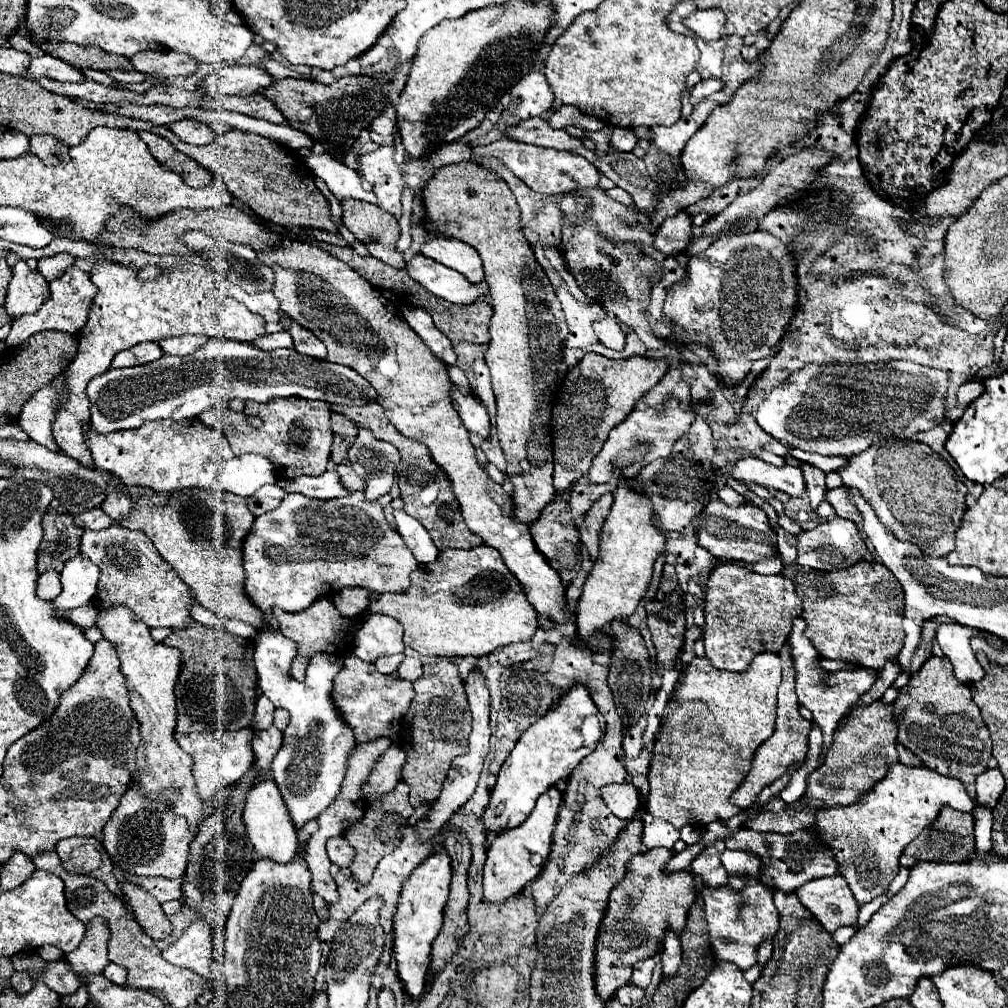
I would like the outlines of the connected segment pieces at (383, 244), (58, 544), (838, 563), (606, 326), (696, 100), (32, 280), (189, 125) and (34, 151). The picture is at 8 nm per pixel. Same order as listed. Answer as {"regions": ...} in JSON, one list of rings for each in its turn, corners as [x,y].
{"regions":[[[[345,201],[343,225],[369,249],[373,257],[395,269],[405,269],[405,259],[395,247],[401,227],[391,213],[373,203]]],[[[43,515],[43,541],[39,545],[37,569],[45,573],[49,569],[63,571],[65,561],[79,553],[79,537],[83,527],[77,527],[71,515]]],[[[829,517],[825,523],[811,531],[803,531],[797,537],[797,563],[807,565],[811,569],[819,571],[833,571],[833,569],[845,569],[849,565],[855,565],[859,561],[875,561],[875,557],[869,553],[867,545],[863,543],[863,537],[853,521],[847,521],[843,517]]],[[[603,317],[603,319],[597,319],[593,323],[593,329],[599,337],[599,341],[609,347],[609,349],[615,349],[615,351],[621,351],[623,345],[625,345],[625,333],[621,331],[619,323],[611,317]]],[[[707,79],[707,81],[699,81],[693,89],[691,89],[691,103],[699,105],[705,97],[713,95],[715,91],[719,91],[723,87],[723,83],[719,79]]],[[[25,261],[13,267],[13,279],[7,289],[5,311],[9,319],[19,319],[23,315],[35,313],[49,299],[49,281],[41,277],[39,271],[29,269]]],[[[181,119],[171,123],[171,131],[185,143],[189,145],[207,145],[215,139],[215,133],[211,127],[207,127],[205,123],[199,123],[195,119]]],[[[39,135],[29,139],[29,155],[39,157],[45,165],[55,165],[55,161],[67,161],[69,145],[63,145],[57,137]]]]}

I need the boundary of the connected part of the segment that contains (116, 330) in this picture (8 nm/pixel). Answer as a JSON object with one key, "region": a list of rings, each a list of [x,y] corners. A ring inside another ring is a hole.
{"region":[[[191,249],[189,255],[158,255],[165,256],[165,260],[168,256],[168,265],[155,264],[164,269],[159,277],[151,281],[139,281],[137,265],[121,265],[107,259],[97,259],[93,263],[91,281],[99,291],[93,299],[87,325],[79,331],[77,357],[69,363],[65,373],[69,399],[61,405],[53,423],[53,437],[59,449],[81,465],[95,467],[93,457],[83,441],[83,425],[89,421],[87,383],[95,375],[109,369],[115,353],[145,341],[161,341],[173,335],[205,335],[253,341],[267,333],[263,317],[251,313],[239,301],[225,297],[227,295],[219,290],[225,281],[235,281],[235,273],[223,273],[213,267],[213,261],[205,261],[199,255],[203,253],[193,253]]]}

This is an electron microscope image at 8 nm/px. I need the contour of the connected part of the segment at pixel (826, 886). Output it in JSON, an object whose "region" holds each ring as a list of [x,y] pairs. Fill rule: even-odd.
{"region":[[[841,875],[807,881],[797,889],[797,895],[829,933],[857,921],[859,905]]]}

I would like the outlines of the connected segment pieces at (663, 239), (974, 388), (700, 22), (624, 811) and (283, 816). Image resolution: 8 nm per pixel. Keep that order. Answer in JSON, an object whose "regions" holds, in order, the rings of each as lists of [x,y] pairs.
{"regions":[[[[681,211],[675,217],[669,217],[653,233],[653,247],[665,255],[677,255],[687,249],[689,239],[693,237],[691,215]]],[[[971,379],[971,381],[967,381],[965,385],[959,387],[959,391],[957,391],[957,403],[959,405],[969,405],[981,393],[983,393],[983,383],[979,379]]],[[[697,9],[693,15],[689,15],[683,21],[699,39],[705,43],[713,39],[723,37],[723,25],[725,25],[725,15],[721,9]]],[[[633,783],[605,785],[601,789],[601,797],[605,805],[611,809],[611,813],[623,821],[631,821],[637,809],[641,807],[639,791],[633,787]]],[[[265,779],[259,785],[253,785],[249,789],[247,799],[245,799],[245,809],[243,809],[243,823],[247,827],[247,837],[251,839],[255,853],[259,857],[269,857],[277,863],[287,863],[293,859],[297,851],[297,835],[273,779]]]]}

